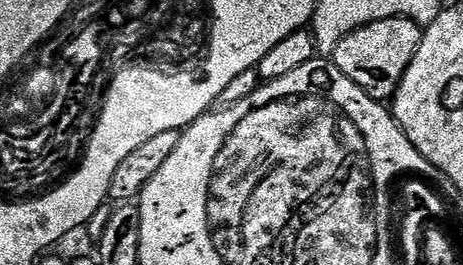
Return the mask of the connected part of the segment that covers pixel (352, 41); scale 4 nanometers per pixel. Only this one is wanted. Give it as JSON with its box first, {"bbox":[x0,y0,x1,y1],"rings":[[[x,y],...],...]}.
{"bbox":[332,18,422,103],"rings":[[[388,18],[361,26],[355,32],[343,36],[332,52],[335,65],[340,68],[367,96],[388,103],[403,80],[403,74],[411,64],[421,43],[422,27],[410,18]]]}

